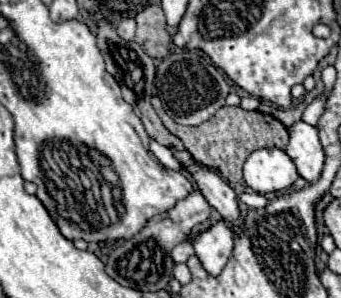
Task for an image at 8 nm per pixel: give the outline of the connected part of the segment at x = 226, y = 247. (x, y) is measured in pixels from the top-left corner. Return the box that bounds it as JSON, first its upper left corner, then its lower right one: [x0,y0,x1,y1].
[193,221,233,277]

